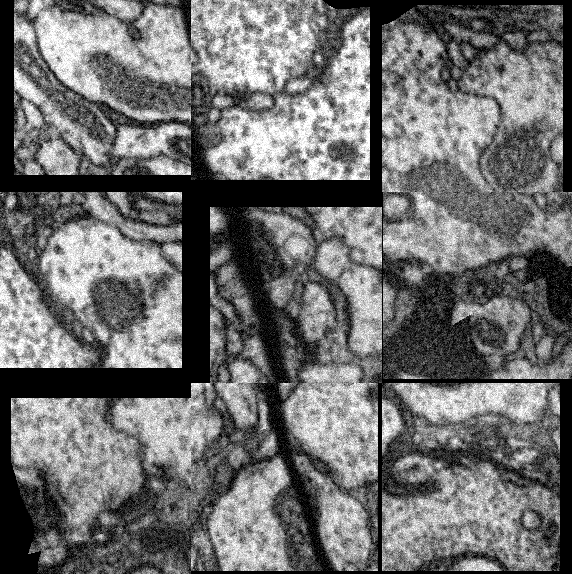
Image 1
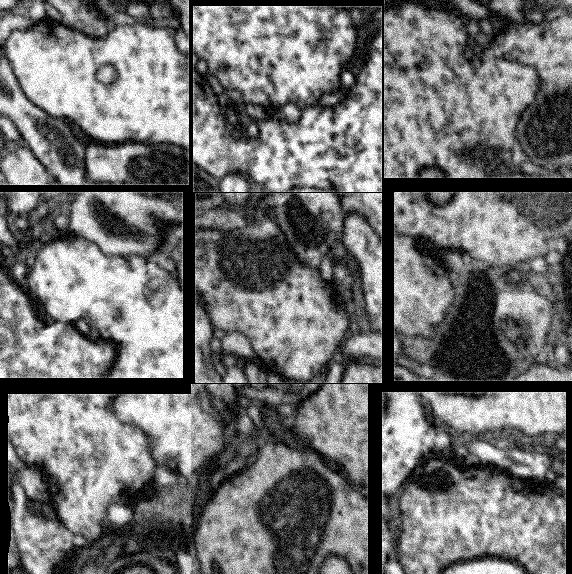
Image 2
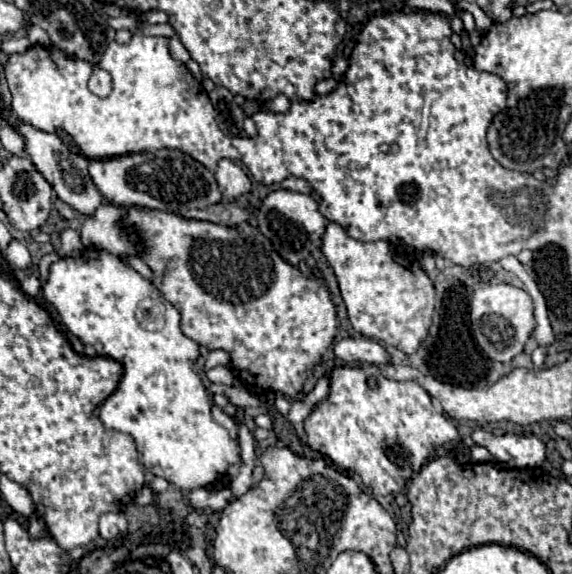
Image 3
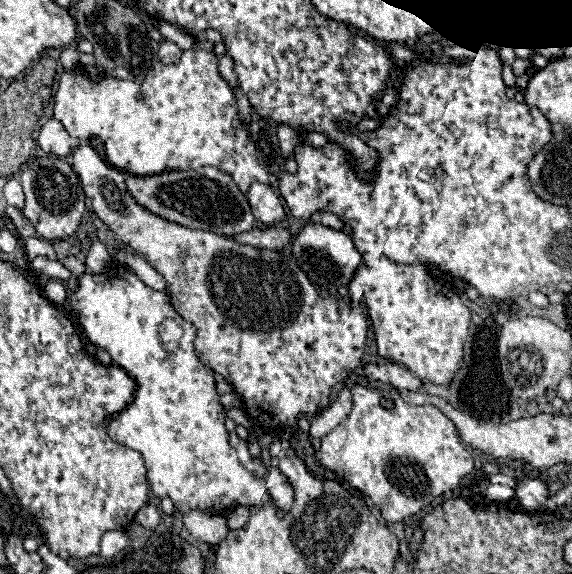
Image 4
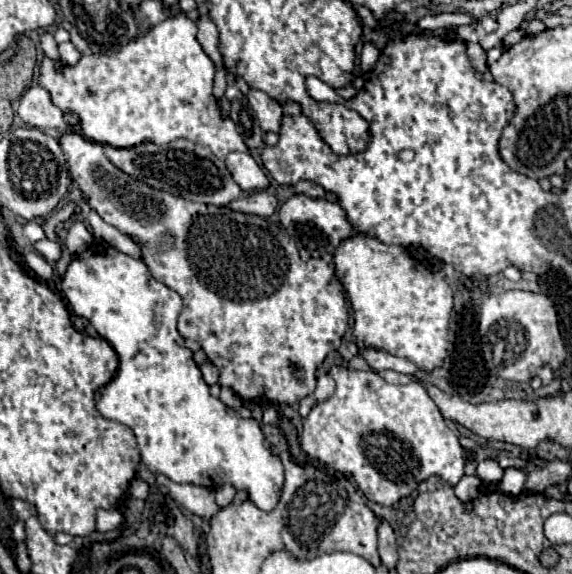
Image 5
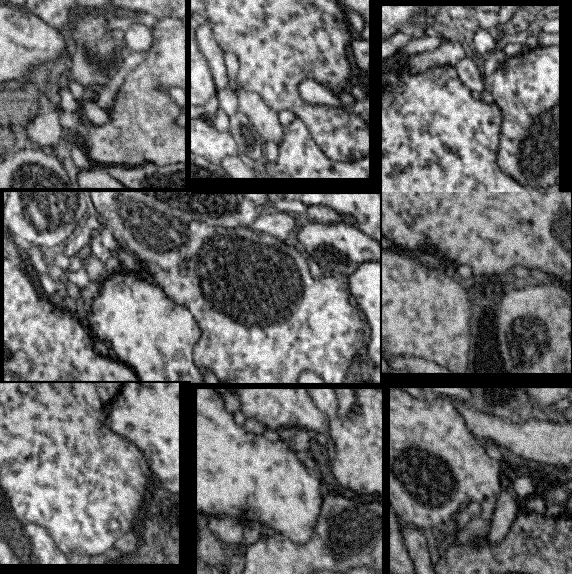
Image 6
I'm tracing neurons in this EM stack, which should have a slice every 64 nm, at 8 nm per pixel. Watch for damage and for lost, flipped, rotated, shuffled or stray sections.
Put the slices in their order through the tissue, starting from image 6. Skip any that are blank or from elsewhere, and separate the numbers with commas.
6, 5, 4, 3, 2, 1

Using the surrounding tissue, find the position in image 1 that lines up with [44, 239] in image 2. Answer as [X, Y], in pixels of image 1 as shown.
[58, 222]

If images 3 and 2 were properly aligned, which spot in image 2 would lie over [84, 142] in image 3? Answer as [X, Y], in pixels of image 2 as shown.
[87, 128]

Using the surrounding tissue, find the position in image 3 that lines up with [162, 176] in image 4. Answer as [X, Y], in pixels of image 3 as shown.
[127, 159]

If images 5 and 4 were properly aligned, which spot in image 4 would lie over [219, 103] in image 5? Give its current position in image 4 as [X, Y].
[242, 133]

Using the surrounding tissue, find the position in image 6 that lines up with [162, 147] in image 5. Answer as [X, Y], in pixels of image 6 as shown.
[167, 168]

